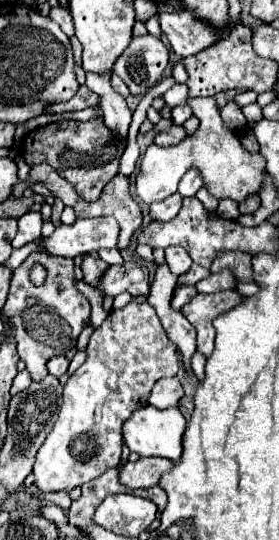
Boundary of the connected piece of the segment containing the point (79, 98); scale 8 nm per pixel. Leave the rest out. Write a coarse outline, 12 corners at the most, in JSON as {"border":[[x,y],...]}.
{"border":[[81,85],[75,99],[55,103],[53,113],[79,111],[99,105],[99,95]]}

